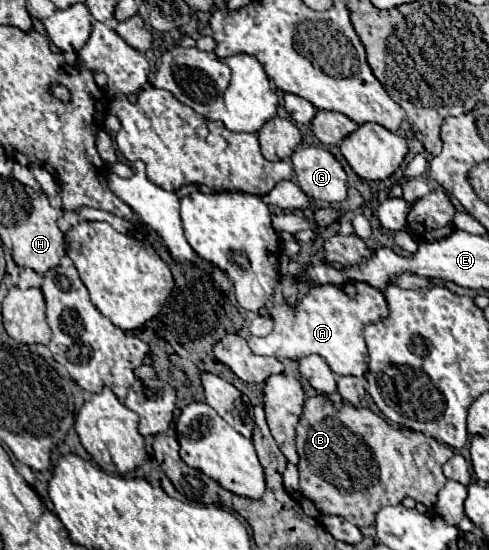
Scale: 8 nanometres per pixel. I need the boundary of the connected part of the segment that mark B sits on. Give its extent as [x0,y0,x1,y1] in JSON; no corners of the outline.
[297,394,453,528]

